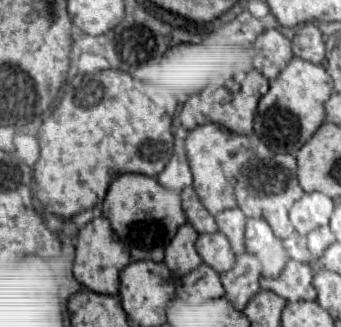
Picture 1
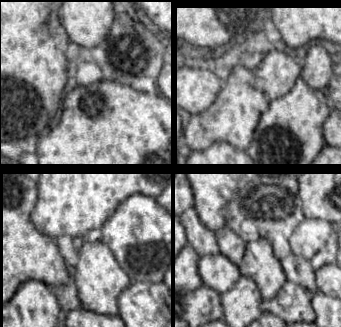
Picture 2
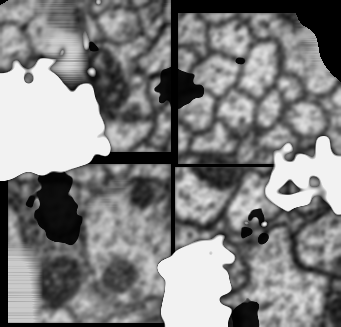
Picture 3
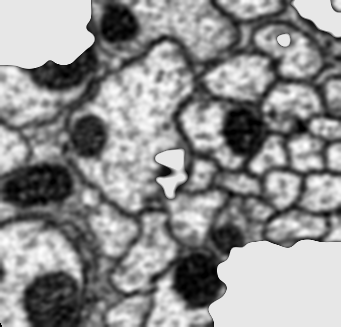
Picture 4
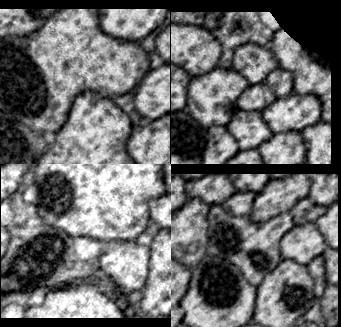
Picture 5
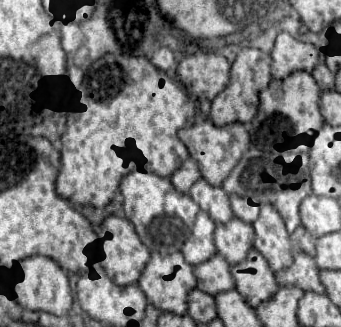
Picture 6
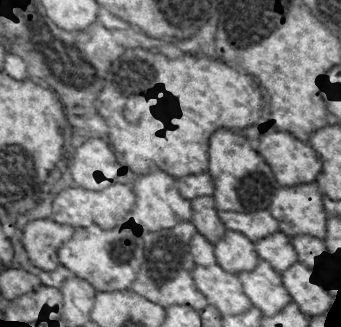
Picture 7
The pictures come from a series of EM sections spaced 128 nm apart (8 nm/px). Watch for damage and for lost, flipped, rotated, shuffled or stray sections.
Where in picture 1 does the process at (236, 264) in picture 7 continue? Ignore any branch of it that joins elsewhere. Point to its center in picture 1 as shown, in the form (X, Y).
(214, 249)

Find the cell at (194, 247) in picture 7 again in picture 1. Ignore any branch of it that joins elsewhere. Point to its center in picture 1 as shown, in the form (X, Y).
(232, 222)

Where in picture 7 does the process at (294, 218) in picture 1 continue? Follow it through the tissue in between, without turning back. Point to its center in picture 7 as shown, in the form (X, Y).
(182, 324)

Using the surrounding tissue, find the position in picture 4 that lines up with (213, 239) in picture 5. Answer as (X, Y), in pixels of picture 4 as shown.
(216, 234)

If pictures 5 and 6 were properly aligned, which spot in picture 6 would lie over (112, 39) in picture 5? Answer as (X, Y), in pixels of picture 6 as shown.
(41, 257)

